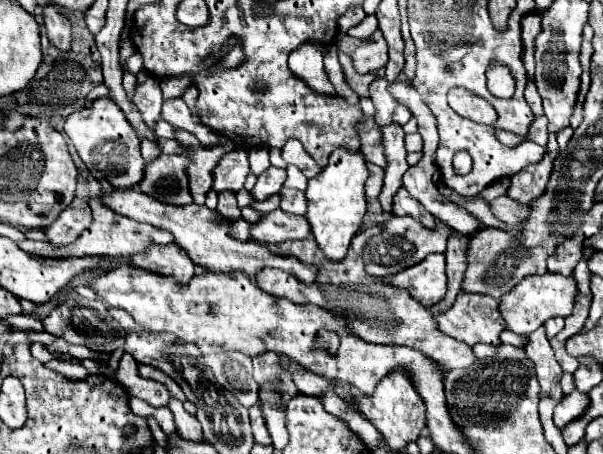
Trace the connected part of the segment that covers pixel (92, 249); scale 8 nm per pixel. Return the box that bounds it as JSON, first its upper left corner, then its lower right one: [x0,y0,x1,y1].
[18,200,174,258]

